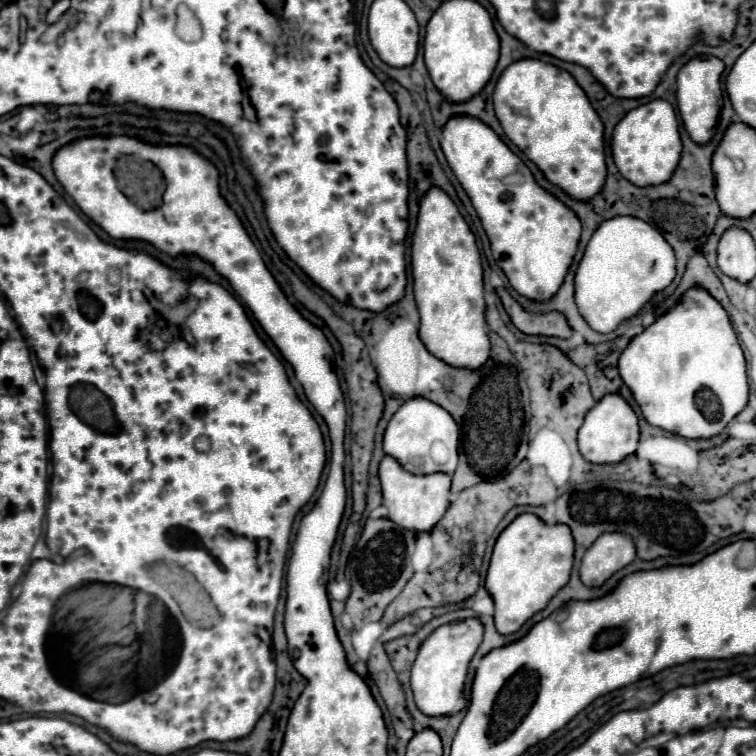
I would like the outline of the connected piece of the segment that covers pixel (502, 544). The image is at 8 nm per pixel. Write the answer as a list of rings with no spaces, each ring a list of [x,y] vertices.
[[[518,515],[498,537],[486,575],[486,591],[494,599],[496,629],[510,635],[542,611],[548,601],[568,583],[574,561],[572,533],[564,525],[546,525],[536,515]]]

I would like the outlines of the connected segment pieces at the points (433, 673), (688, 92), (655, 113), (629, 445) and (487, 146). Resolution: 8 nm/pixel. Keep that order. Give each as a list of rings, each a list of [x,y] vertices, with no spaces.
[[[468,619],[438,627],[428,637],[428,641],[424,641],[410,675],[410,689],[414,693],[414,703],[424,715],[428,717],[454,715],[466,707],[464,681],[468,675],[468,665],[478,645],[482,643],[482,635],[484,635],[482,623],[476,619]]]
[[[708,57],[706,61],[692,59],[678,73],[676,97],[678,97],[680,117],[684,121],[688,135],[698,145],[706,145],[712,139],[712,129],[716,127],[722,111],[722,83],[720,83],[722,73],[724,73],[724,63],[718,61],[716,57]]]
[[[654,99],[638,109],[632,109],[614,129],[612,135],[612,157],[622,173],[636,187],[648,187],[666,183],[678,167],[682,153],[682,141],[678,133],[678,119],[668,101]]]
[[[620,395],[604,397],[604,401],[598,401],[586,413],[582,427],[578,429],[578,449],[588,463],[614,465],[614,463],[620,463],[622,459],[636,453],[638,437],[640,437],[638,417],[630,409],[630,405]]]
[[[452,117],[442,129],[440,145],[456,179],[468,193],[490,239],[492,255],[510,285],[532,301],[548,301],[564,283],[578,249],[582,227],[576,215],[546,193],[534,181],[530,169],[480,119]]]

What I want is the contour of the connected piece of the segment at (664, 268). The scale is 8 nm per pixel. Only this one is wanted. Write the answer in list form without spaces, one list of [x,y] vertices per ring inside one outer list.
[[[614,217],[612,221],[604,221],[600,229],[592,235],[592,239],[586,245],[584,257],[576,271],[576,305],[580,309],[580,315],[592,329],[598,333],[612,333],[622,321],[632,319],[638,315],[638,311],[650,303],[650,299],[666,289],[676,277],[676,257],[674,249],[664,241],[664,237],[646,221],[640,221],[638,217]]]

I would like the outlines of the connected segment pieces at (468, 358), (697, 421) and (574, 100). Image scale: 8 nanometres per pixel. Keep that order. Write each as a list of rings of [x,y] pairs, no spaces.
[[[430,189],[420,201],[418,223],[412,235],[412,275],[414,295],[420,311],[420,339],[426,349],[440,357],[450,367],[480,369],[490,357],[490,339],[484,317],[484,285],[482,285],[482,263],[476,247],[476,239],[468,223],[458,213],[454,201],[442,189]]]
[[[692,289],[692,293],[684,293],[682,301],[666,315],[662,315],[660,319],[656,319],[656,323],[652,323],[648,329],[644,329],[638,337],[634,337],[630,341],[630,345],[624,349],[624,353],[620,355],[620,361],[618,361],[618,369],[620,369],[620,377],[622,381],[628,385],[628,389],[632,391],[638,407],[642,409],[642,415],[644,419],[654,425],[654,427],[660,427],[668,433],[674,433],[674,435],[680,435],[684,439],[712,439],[716,435],[720,435],[724,431],[724,427],[748,405],[748,379],[746,379],[746,361],[744,361],[744,353],[742,353],[742,347],[736,339],[736,333],[730,325],[730,319],[728,315],[724,313],[724,309],[720,309],[720,305],[716,305],[716,301],[712,301],[712,297],[708,297],[708,293],[700,293],[700,289]]]
[[[522,59],[512,63],[500,75],[494,89],[494,111],[508,139],[538,165],[544,177],[576,201],[590,201],[600,193],[606,181],[604,163],[604,123],[592,109],[588,97],[568,71],[562,71],[540,59]]]

